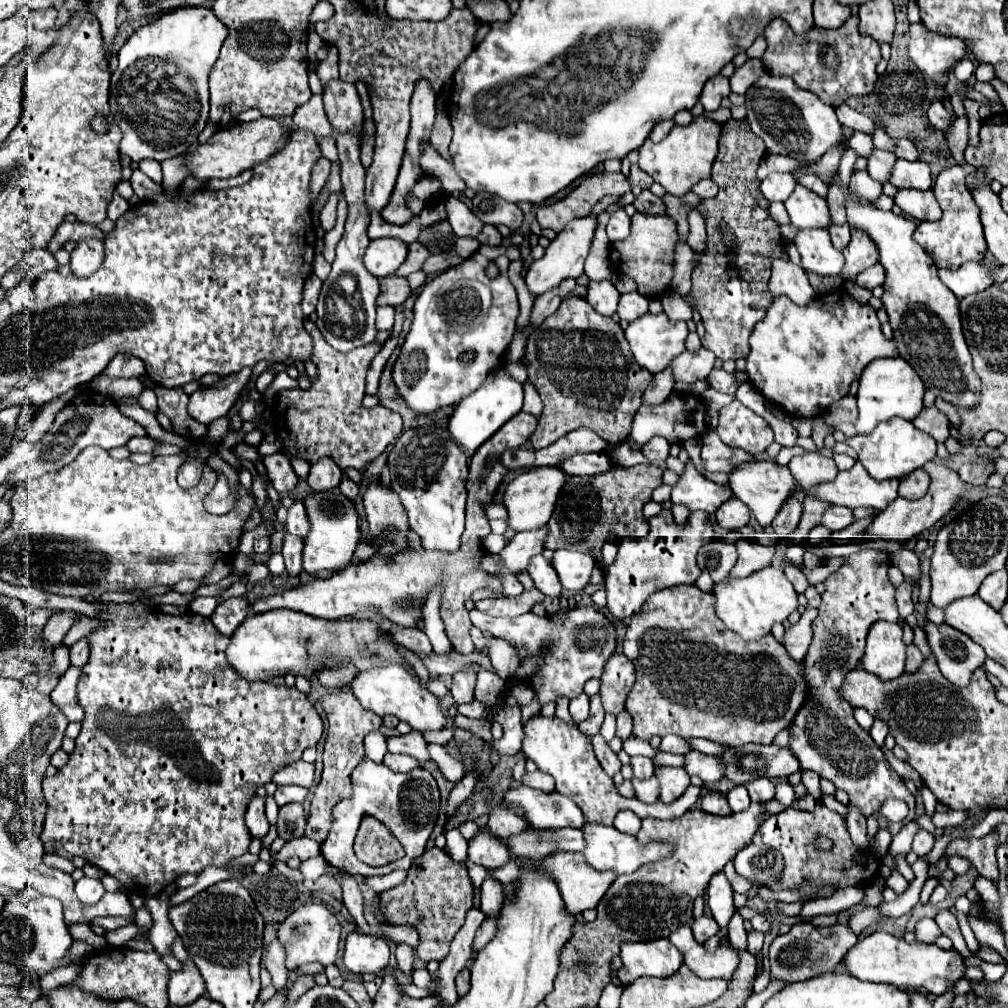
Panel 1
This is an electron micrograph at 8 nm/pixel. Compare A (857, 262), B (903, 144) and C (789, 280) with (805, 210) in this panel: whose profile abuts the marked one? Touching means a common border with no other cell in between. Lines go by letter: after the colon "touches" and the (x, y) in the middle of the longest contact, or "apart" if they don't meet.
A: apart
B: apart
C: apart

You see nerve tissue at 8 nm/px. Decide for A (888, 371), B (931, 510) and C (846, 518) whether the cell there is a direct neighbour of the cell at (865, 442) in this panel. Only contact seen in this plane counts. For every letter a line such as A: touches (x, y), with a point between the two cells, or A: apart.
A: touches (883, 422)
B: touches (929, 461)
C: apart

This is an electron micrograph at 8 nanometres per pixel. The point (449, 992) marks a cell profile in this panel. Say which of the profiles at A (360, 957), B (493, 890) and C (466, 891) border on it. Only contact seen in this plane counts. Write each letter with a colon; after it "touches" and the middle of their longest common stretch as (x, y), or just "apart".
A: apart
B: touches (481, 910)
C: touches (457, 932)

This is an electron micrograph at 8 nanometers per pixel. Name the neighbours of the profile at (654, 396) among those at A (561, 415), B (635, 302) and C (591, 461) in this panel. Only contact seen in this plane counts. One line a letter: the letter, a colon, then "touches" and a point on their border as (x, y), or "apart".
A: touches (646, 389)
B: apart
C: apart

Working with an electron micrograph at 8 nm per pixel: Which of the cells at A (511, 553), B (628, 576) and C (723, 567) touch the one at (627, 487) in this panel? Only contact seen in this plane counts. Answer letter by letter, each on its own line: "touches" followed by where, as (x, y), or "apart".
A: touches (545, 536)
B: touches (637, 538)
C: apart

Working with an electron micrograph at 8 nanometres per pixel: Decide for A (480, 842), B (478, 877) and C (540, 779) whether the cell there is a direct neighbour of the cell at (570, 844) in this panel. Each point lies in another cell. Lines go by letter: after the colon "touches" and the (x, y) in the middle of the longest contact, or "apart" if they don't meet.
A: touches (506, 846)
B: apart
C: apart

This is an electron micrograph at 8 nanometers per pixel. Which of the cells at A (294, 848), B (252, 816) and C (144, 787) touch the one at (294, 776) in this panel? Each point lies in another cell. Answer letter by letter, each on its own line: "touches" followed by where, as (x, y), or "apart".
A: apart
B: apart
C: touches (282, 767)

